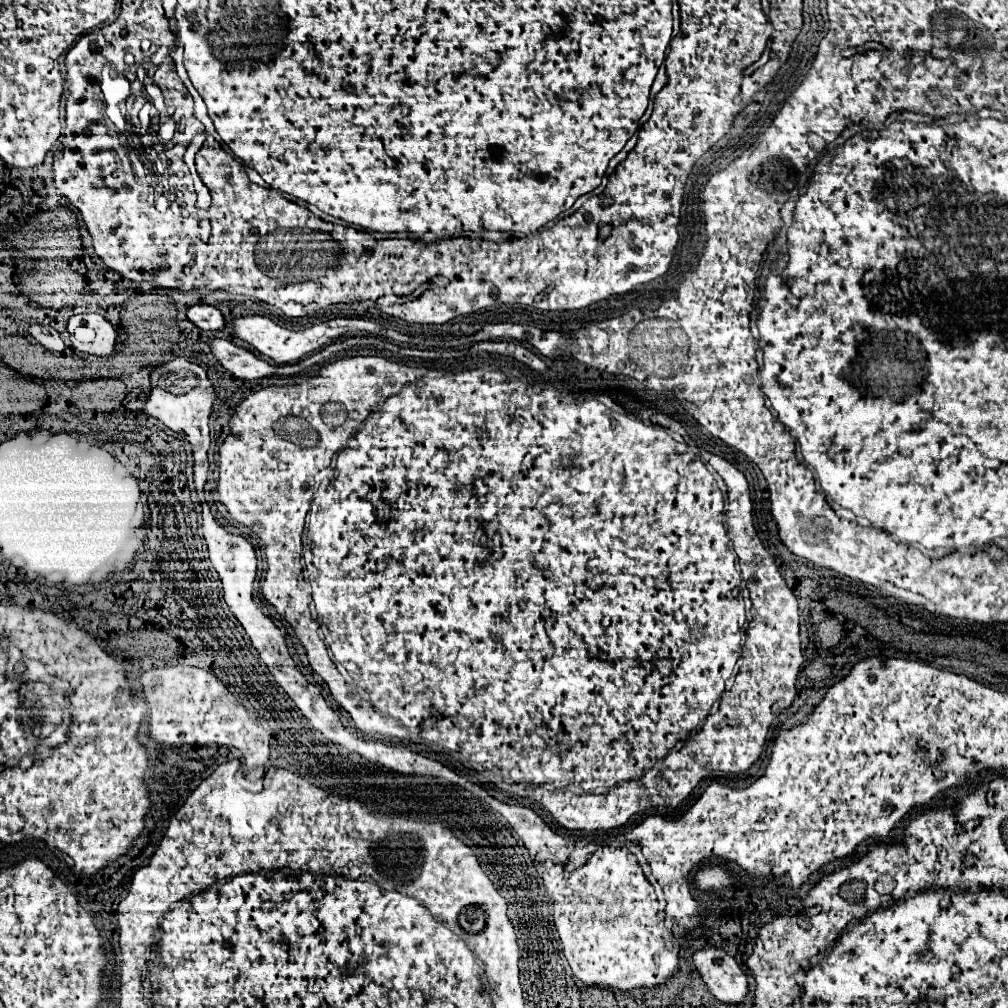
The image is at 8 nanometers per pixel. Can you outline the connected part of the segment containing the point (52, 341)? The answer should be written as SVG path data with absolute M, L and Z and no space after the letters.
M31 324L31 326L29 326L29 334L31 334L41 346L45 346L45 348L51 350L51 352L63 352L63 350L65 350L65 344L63 344L59 332L53 330L51 326Z

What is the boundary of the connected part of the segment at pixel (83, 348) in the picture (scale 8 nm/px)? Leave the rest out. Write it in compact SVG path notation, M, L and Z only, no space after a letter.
M75 314L65 330L71 336L71 346L79 352L93 356L111 356L115 352L117 332L99 314Z

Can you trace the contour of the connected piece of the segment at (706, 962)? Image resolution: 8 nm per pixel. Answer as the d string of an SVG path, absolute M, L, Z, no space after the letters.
M703 948L693 954L693 964L709 992L721 1002L741 1002L747 994L747 976L733 956L721 948Z

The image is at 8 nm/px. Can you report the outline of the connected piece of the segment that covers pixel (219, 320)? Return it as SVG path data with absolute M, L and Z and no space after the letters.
M195 304L187 310L187 318L201 330L207 332L217 332L225 326L225 320L221 316L221 312L215 306L209 304Z

